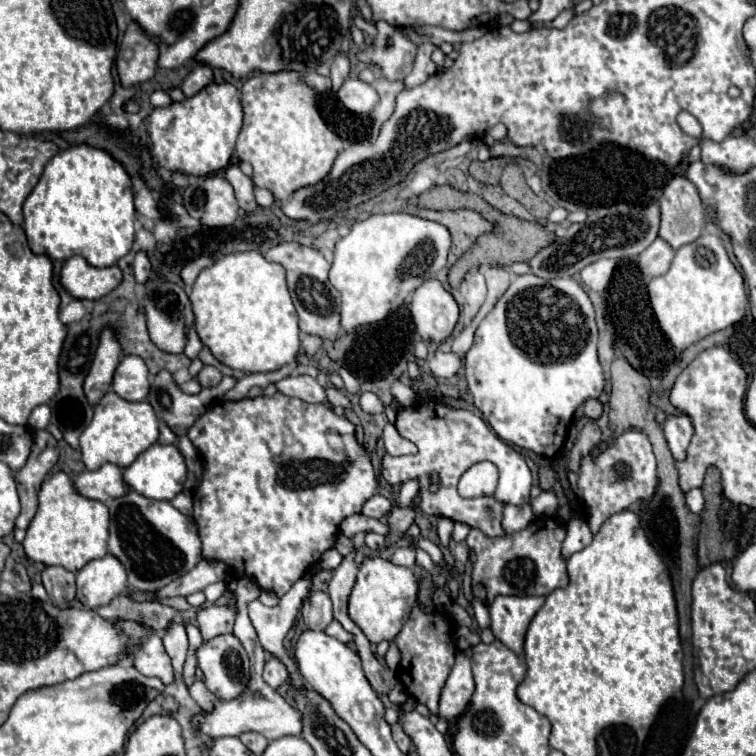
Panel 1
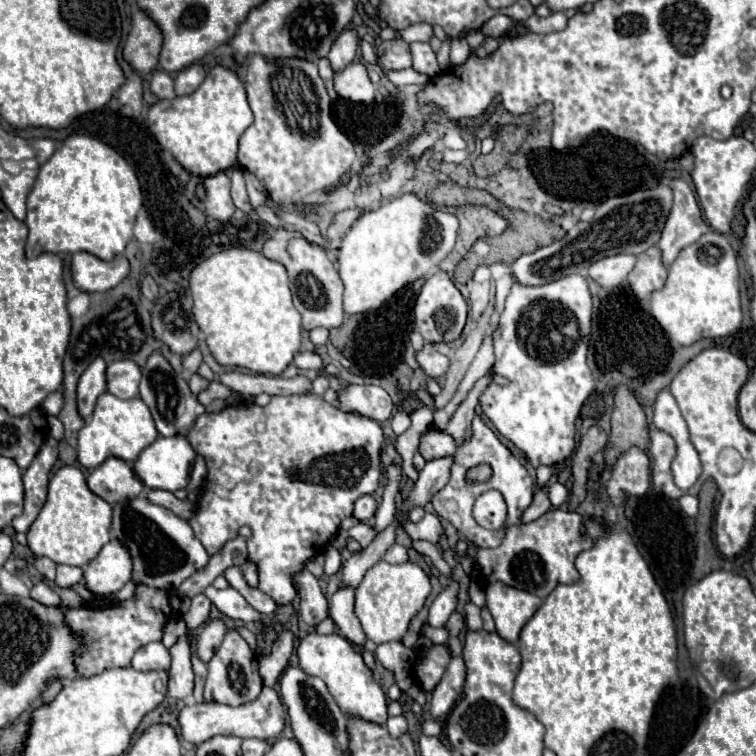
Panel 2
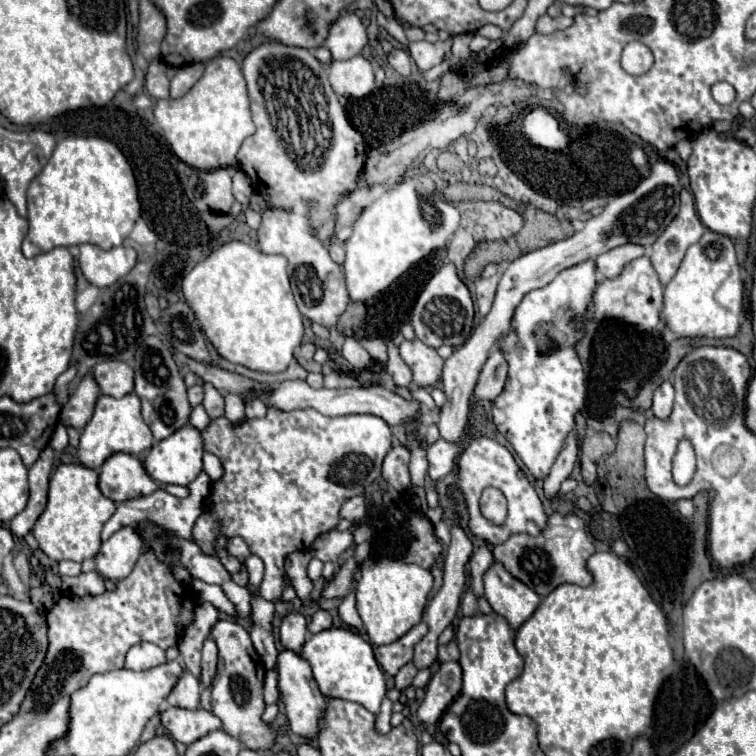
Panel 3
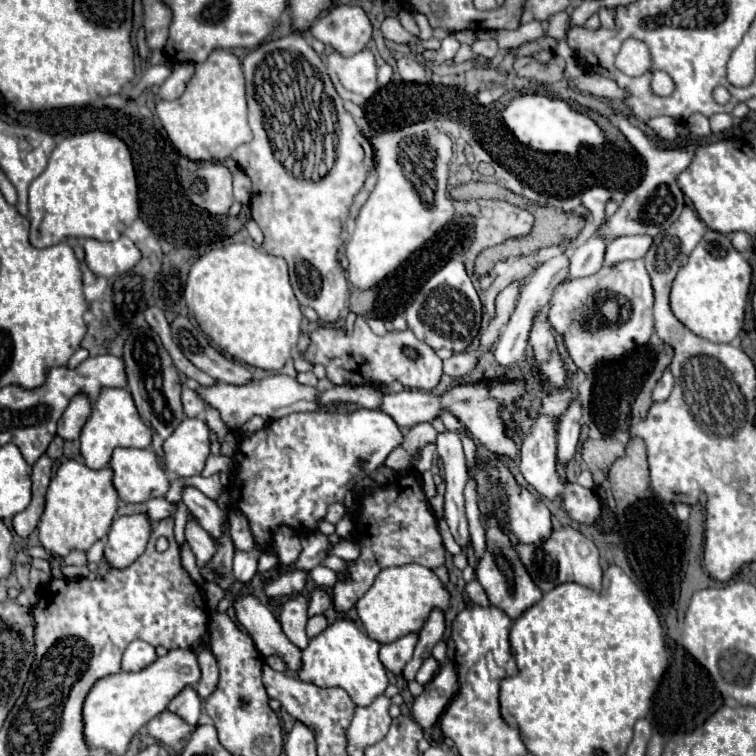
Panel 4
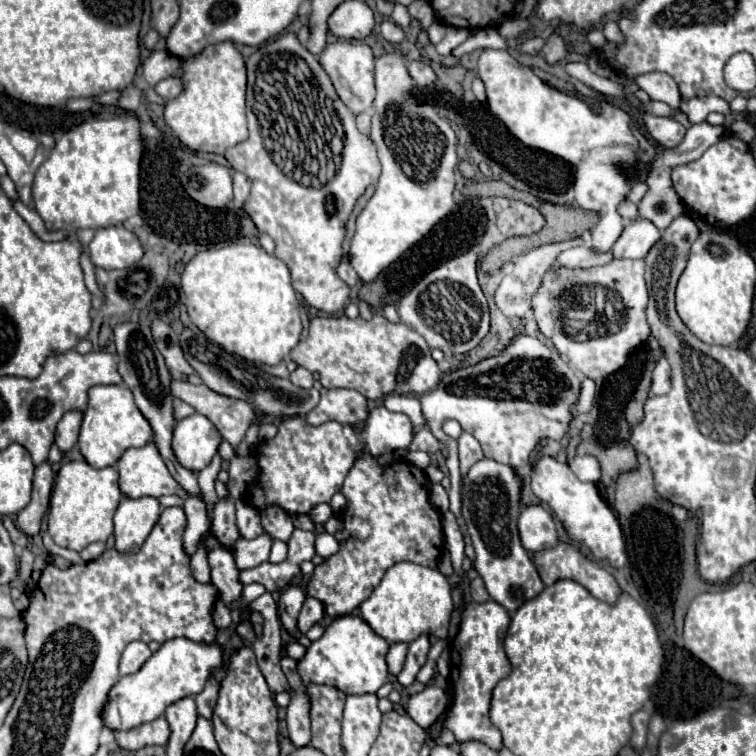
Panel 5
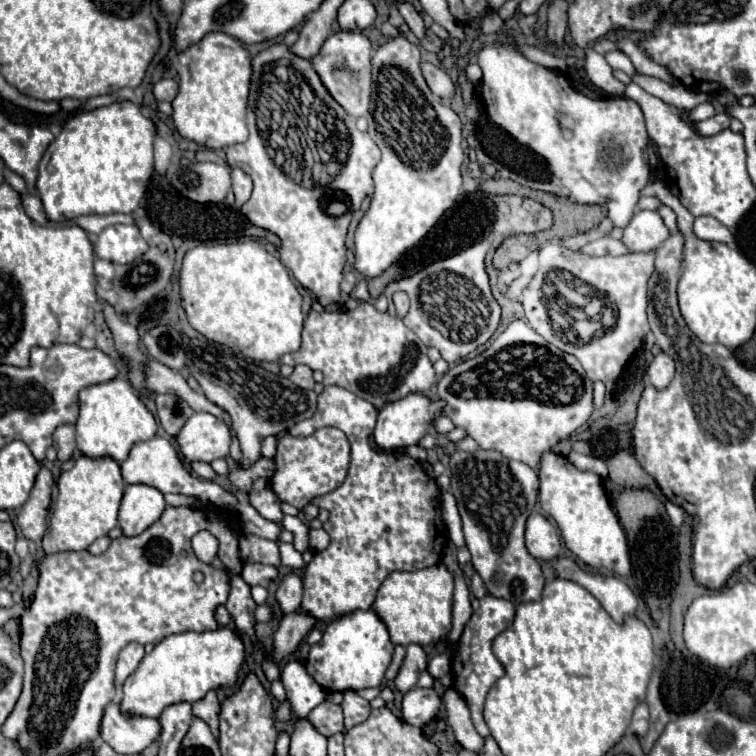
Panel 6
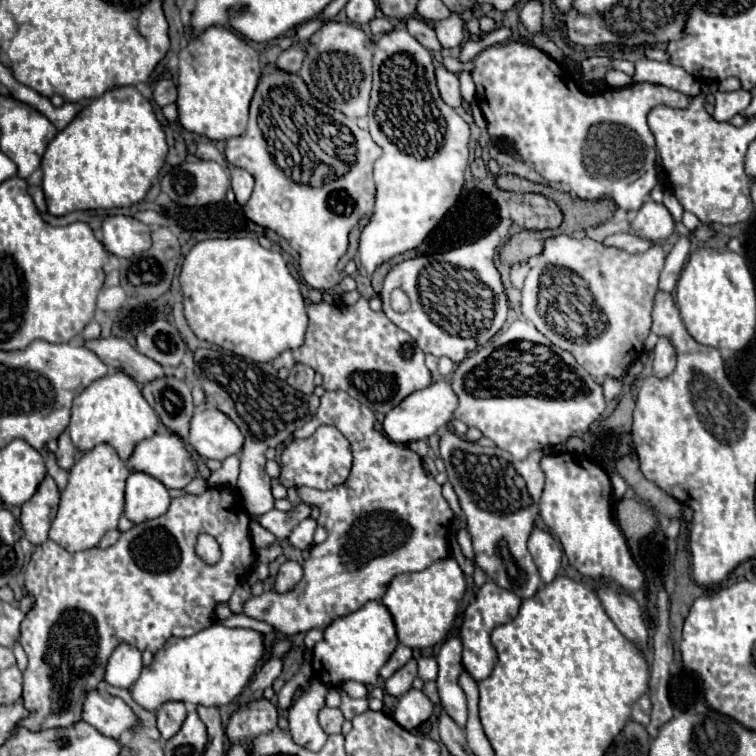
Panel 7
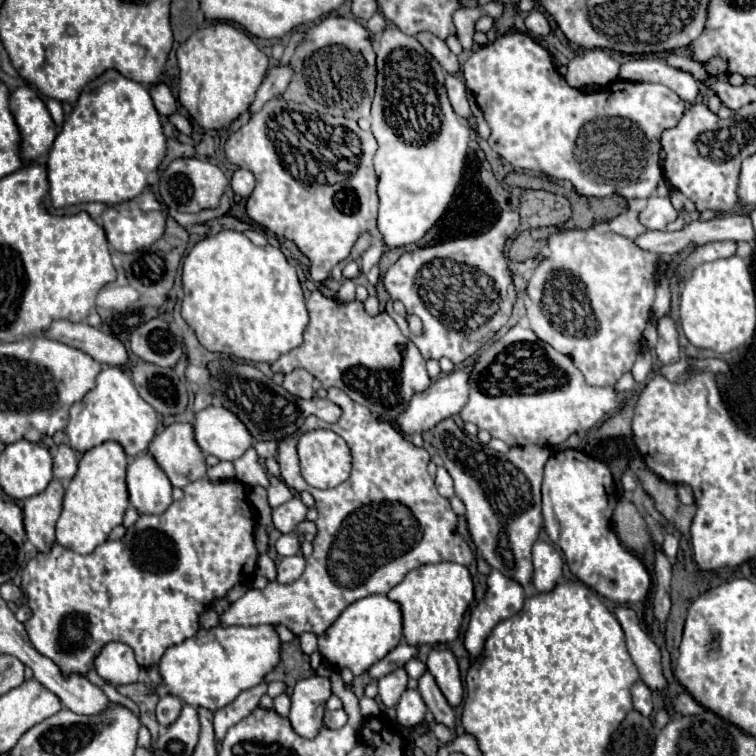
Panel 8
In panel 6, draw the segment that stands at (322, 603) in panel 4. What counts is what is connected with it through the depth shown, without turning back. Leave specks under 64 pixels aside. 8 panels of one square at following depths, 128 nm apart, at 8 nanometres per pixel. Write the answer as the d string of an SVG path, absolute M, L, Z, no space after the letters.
M296 610L292 614L286 614L280 622L278 632L274 634L274 646L272 646L272 658L280 662L284 656L292 654L300 640L314 628L316 618L308 612Z

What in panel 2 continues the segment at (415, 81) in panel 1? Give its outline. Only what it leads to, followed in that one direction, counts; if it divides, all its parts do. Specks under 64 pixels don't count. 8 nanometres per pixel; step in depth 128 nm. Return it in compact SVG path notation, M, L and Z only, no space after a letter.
M412 42L410 44L412 48L412 68L420 74L426 74L426 76L436 76L440 72L438 68L438 62L436 62L436 54L434 50L430 48L428 42Z

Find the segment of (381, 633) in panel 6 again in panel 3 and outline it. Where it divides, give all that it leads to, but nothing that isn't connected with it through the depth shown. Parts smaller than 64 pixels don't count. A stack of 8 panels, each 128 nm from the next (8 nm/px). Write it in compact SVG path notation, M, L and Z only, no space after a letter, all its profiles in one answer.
M330 628L310 636L300 656L312 666L314 678L326 698L342 698L362 704L372 714L380 712L380 702L386 696L386 680L374 658L372 646L356 632L348 628Z

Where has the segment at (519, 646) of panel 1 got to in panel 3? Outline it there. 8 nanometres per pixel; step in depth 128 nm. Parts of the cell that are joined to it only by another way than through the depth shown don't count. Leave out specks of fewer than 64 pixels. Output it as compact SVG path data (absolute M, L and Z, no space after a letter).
M494 562L484 574L484 588L488 604L508 620L512 630L518 630L540 604L540 596L514 576L508 576L500 562Z

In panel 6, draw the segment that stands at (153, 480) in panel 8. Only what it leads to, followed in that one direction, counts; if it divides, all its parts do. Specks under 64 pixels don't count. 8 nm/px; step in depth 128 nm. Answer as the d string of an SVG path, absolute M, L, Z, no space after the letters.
M144 484L126 486L118 510L118 526L124 536L138 536L164 512L166 502L160 490Z

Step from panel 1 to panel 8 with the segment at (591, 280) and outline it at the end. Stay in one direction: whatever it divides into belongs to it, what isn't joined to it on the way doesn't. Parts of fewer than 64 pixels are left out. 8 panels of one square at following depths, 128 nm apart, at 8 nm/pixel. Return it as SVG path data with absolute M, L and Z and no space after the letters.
M650 196L648 206L640 212L638 220L646 230L666 230L666 226L676 220L678 210L672 206L670 198L660 198L660 196Z

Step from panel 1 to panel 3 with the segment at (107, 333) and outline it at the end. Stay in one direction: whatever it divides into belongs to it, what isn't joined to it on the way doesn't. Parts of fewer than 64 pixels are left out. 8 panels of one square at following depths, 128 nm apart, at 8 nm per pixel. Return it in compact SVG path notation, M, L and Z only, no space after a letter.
M88 372L78 388L70 394L70 400L66 402L66 406L60 412L60 420L64 426L74 426L74 428L84 428L86 422L92 418L96 400L100 396L100 386L96 384L94 376Z

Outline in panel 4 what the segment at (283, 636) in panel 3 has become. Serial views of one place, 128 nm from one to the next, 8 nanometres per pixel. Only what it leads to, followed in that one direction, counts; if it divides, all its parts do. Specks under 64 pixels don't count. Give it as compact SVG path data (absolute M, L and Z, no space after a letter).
M294 596L290 598L284 606L282 612L278 616L284 634L288 636L288 640L292 644L296 644L300 650L304 650L308 646L308 636L306 636L306 622L308 622L308 602L306 598Z

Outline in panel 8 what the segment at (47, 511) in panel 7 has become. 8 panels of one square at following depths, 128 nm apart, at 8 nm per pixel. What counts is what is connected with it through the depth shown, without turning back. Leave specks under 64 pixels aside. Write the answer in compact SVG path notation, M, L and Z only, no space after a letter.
M52 480L42 494L24 500L24 528L28 540L40 550L48 552L56 542L54 526L60 516L64 500L64 486L60 480Z

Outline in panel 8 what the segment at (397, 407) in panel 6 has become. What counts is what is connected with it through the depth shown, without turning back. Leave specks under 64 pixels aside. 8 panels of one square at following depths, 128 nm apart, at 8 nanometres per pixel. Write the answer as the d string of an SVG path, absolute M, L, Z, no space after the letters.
M472 366L446 374L446 376L438 378L436 382L432 382L424 392L418 392L416 396L412 396L410 406L396 418L396 428L406 436L424 434L424 432L432 430L436 424L440 424L442 420L458 414L460 408L464 408L464 404L468 402L468 368L472 368Z

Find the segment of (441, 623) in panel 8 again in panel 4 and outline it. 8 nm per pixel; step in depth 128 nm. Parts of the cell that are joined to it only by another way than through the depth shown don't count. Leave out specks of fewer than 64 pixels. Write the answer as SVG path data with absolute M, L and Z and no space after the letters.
M406 564L380 570L378 576L374 578L374 584L356 602L356 612L358 618L362 620L366 634L372 640L380 644L390 644L410 632L420 632L432 608L448 610L448 606L450 594L444 590L438 576L430 568L424 568L420 564Z

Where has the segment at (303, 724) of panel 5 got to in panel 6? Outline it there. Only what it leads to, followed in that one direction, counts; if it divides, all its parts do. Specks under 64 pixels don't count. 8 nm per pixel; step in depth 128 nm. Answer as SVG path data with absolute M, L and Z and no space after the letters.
M290 660L282 668L282 682L288 694L290 710L298 720L308 718L310 710L326 698L324 690L312 680L312 676L308 676L304 664L300 664L298 660Z

